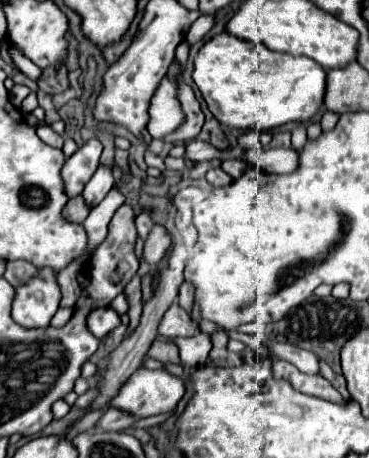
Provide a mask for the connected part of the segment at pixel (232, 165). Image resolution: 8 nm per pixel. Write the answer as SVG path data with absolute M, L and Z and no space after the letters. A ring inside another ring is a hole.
M229 159L229 161L221 163L221 169L225 173L229 173L233 179L239 179L249 169L249 163L243 161L243 159Z

